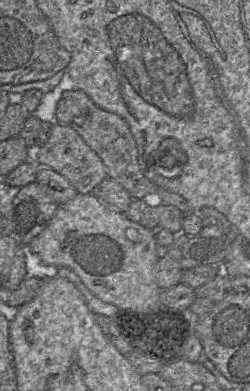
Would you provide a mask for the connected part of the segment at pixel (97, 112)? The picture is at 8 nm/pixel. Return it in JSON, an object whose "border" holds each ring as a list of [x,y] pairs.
{"border":[[[73,89],[73,90],[68,90],[68,91],[64,91],[62,93],[62,97],[60,98],[58,105],[57,105],[57,110],[56,110],[56,121],[57,123],[64,125],[64,126],[68,126],[71,127],[72,129],[74,129],[81,137],[82,139],[85,141],[85,143],[94,151],[96,152],[96,154],[101,158],[103,164],[105,165],[106,171],[107,171],[107,177],[110,179],[113,179],[114,181],[116,181],[117,183],[121,184],[126,191],[130,194],[130,196],[134,199],[143,199],[146,195],[151,195],[151,194],[155,194],[158,192],[158,190],[164,190],[164,189],[160,189],[155,183],[153,183],[151,180],[149,180],[141,171],[141,168],[139,166],[139,162],[138,162],[138,149],[137,149],[137,145],[136,145],[136,141],[133,137],[133,134],[130,130],[129,124],[119,115],[106,111],[100,107],[98,107],[92,100],[91,98],[86,95],[82,90],[80,89]]]}

